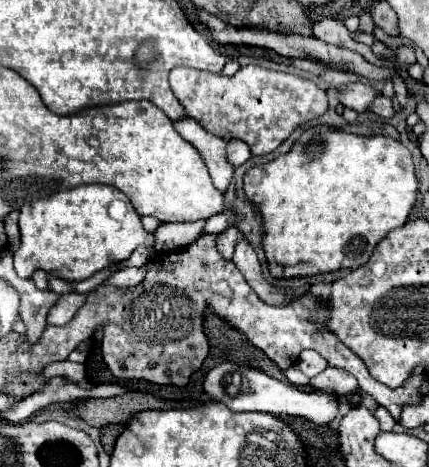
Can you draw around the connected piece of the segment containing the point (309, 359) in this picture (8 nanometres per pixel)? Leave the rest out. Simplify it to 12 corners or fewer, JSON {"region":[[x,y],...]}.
{"region":[[312,349],[302,351],[298,367],[316,377],[328,367],[326,359]]}

